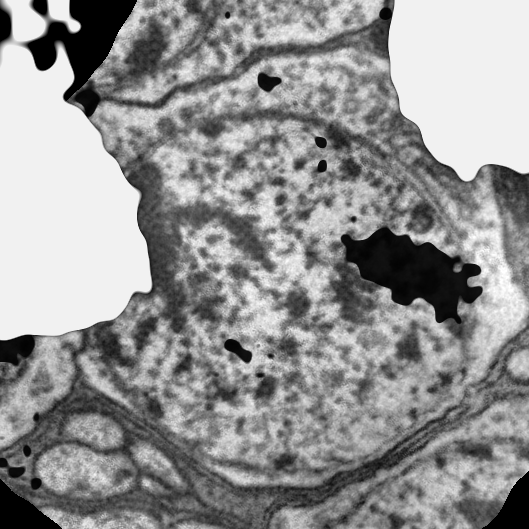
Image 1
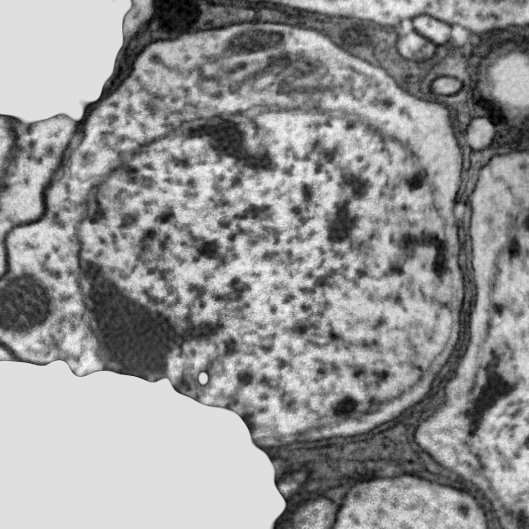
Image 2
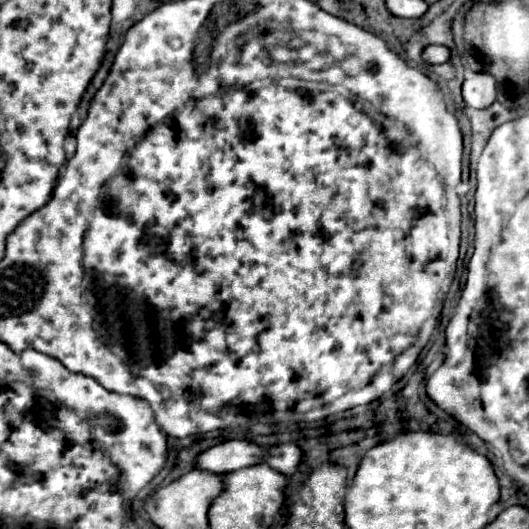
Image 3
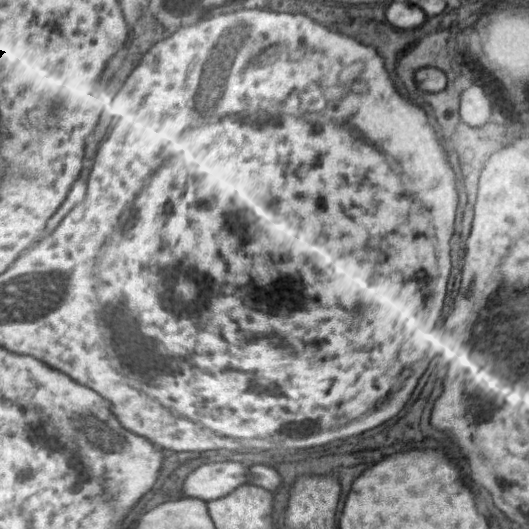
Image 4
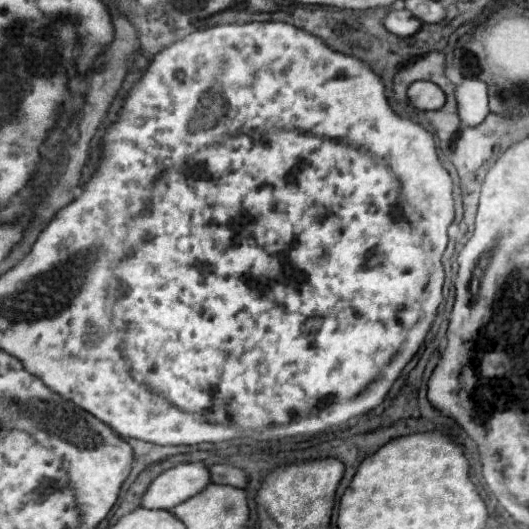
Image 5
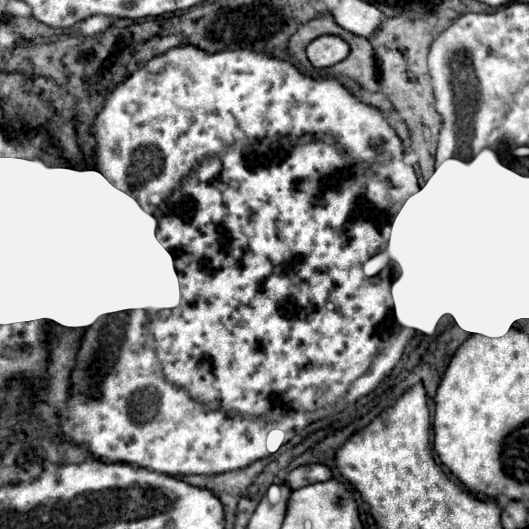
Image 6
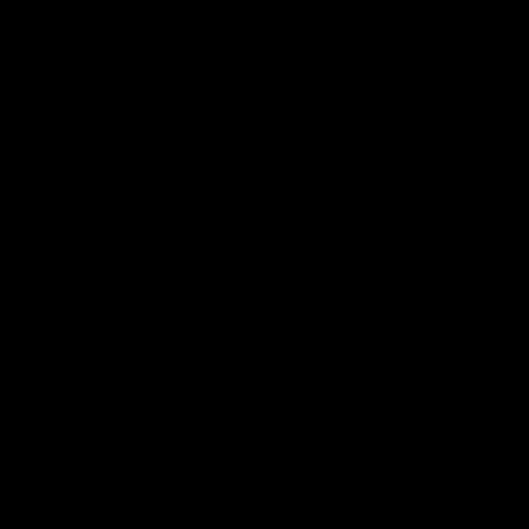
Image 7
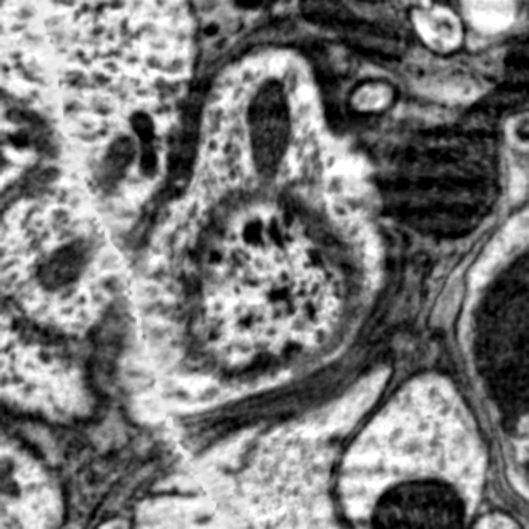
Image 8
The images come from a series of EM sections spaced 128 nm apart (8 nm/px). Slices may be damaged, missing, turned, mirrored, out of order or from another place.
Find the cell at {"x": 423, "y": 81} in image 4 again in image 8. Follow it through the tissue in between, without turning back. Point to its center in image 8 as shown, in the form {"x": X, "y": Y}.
{"x": 374, "y": 97}

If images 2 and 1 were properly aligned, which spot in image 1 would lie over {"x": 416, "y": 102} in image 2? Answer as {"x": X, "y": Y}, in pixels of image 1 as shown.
{"x": 507, "y": 275}

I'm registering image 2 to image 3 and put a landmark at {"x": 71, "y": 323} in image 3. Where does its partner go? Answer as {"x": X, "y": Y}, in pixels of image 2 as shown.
{"x": 80, "y": 336}

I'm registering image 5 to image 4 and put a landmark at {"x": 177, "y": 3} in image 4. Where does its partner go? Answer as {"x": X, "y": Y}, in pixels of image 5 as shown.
{"x": 172, "y": 6}

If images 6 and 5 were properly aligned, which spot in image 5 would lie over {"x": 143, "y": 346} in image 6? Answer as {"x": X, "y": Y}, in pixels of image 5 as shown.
{"x": 119, "y": 284}

